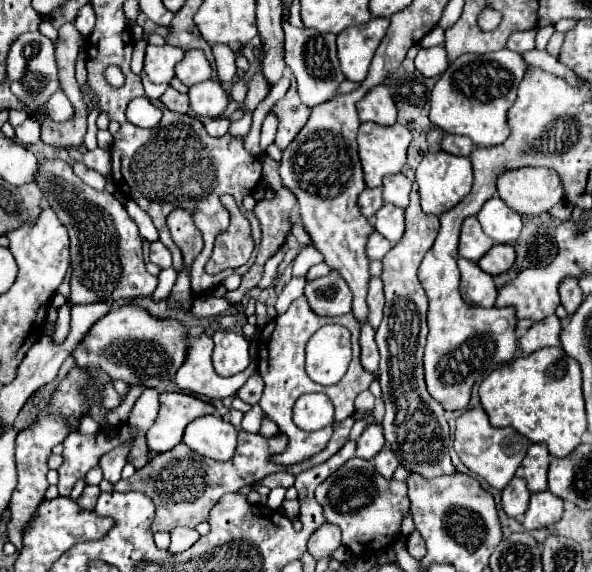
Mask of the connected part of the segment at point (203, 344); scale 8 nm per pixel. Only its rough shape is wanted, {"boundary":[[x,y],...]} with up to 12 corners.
{"boundary":[[193,340],[177,370],[181,390],[233,398],[257,368],[223,378],[211,364],[213,340]]}

